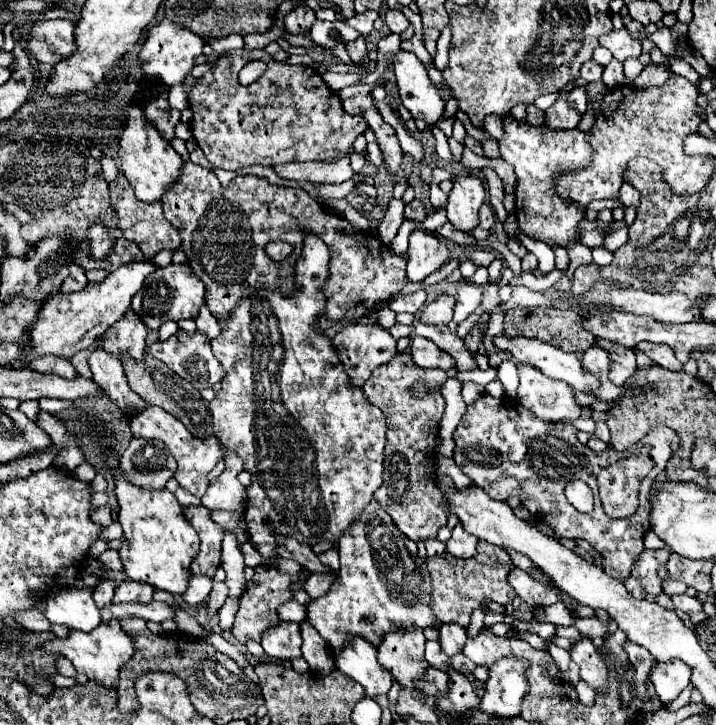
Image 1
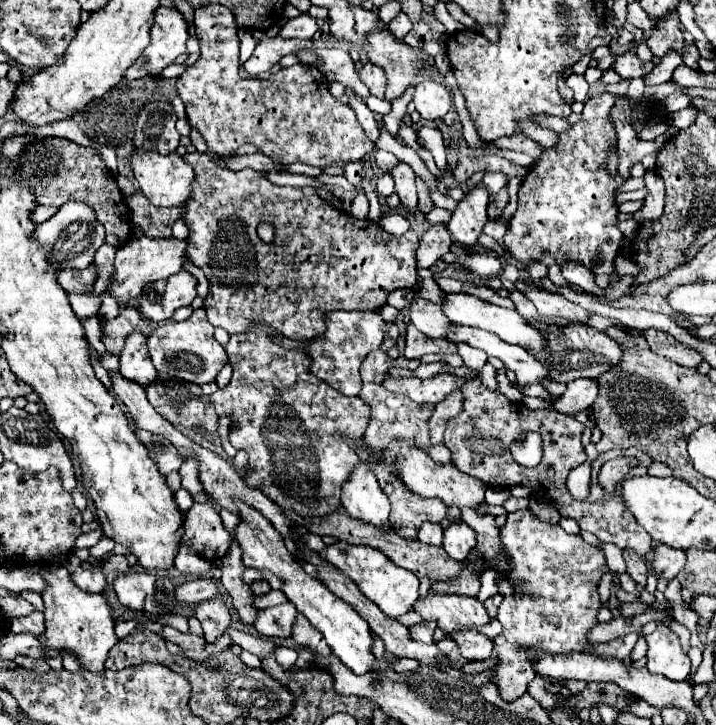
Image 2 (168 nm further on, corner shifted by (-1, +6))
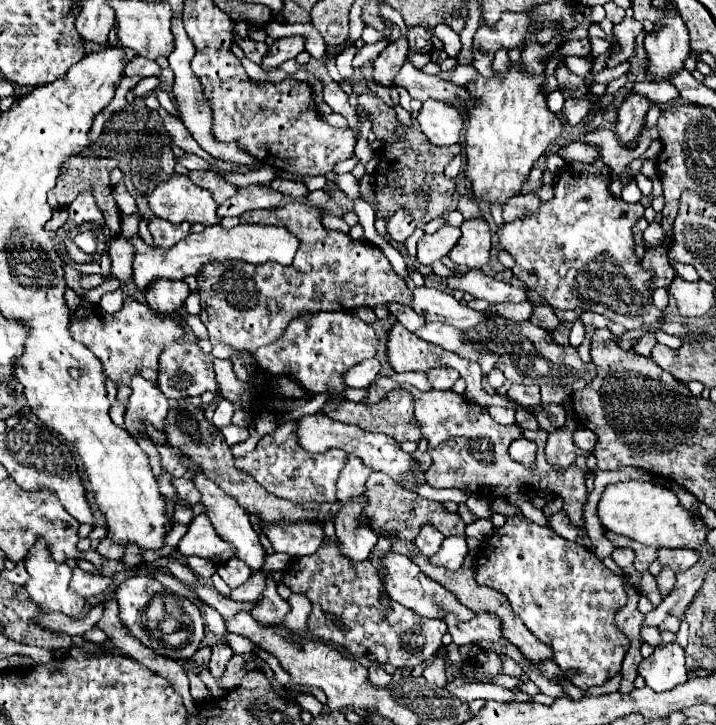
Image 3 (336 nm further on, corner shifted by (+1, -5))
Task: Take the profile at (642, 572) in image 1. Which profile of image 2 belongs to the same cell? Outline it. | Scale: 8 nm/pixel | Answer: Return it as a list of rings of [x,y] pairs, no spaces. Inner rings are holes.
[[[658,545],[652,565],[654,565],[654,571],[656,571],[658,579],[670,581],[678,575],[682,565],[686,565],[686,551],[670,549],[666,545]]]

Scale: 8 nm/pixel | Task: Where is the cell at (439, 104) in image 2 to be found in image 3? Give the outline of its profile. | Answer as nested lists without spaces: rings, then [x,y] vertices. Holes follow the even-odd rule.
[[[426,100],[416,120],[424,136],[436,146],[454,144],[460,140],[462,114],[450,104],[440,104],[440,100]]]

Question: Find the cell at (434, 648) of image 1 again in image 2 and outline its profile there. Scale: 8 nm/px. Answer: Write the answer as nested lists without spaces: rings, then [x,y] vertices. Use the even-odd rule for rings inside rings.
[[[434,619],[410,627],[410,629],[408,629],[408,631],[410,631],[410,637],[412,637],[414,641],[420,641],[420,643],[422,643],[422,641],[430,641],[430,625],[434,625]]]

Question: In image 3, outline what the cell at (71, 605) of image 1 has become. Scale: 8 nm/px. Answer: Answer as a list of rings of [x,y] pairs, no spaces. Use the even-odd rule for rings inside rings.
[[[74,568],[70,590],[76,592],[76,594],[80,594],[82,598],[98,596],[98,594],[106,592],[110,586],[112,586],[112,578],[110,576],[96,576],[96,574],[84,572],[80,568]]]

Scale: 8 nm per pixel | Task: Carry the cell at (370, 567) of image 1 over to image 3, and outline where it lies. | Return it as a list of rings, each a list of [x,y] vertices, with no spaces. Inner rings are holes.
[[[348,456],[348,464],[344,466],[338,478],[338,500],[352,502],[352,498],[362,496],[366,492],[366,480],[370,472],[372,470],[368,470],[362,460],[358,460],[356,456]]]

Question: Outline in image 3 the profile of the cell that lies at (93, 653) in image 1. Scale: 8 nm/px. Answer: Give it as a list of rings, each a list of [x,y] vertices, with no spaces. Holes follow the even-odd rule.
[[[38,540],[32,548],[32,552],[28,554],[26,562],[26,570],[30,574],[30,580],[26,584],[26,590],[30,594],[30,598],[34,600],[34,604],[38,604],[40,612],[44,614],[52,614],[52,612],[60,612],[66,614],[68,618],[80,618],[86,606],[86,600],[74,592],[68,592],[68,582],[72,578],[72,570],[68,568],[68,564],[58,564],[50,558],[50,552],[46,550],[46,544],[42,540]]]

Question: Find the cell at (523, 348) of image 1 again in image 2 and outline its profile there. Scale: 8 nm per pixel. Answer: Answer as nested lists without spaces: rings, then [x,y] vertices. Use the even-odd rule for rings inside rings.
[[[448,293],[444,295],[444,303],[442,303],[442,311],[446,313],[446,317],[458,325],[470,325],[470,327],[478,327],[478,329],[486,329],[490,333],[496,333],[498,337],[502,337],[506,343],[514,343],[520,345],[528,351],[540,351],[546,347],[546,341],[542,339],[542,335],[526,325],[526,321],[518,315],[518,311],[510,311],[504,307],[496,307],[492,303],[486,303],[474,295],[466,295],[466,293]]]

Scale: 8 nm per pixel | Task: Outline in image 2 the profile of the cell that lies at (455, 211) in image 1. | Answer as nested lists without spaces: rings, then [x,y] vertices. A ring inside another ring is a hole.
[[[474,187],[458,203],[458,207],[448,223],[448,229],[456,243],[460,243],[468,249],[478,243],[478,237],[488,221],[486,205],[488,205],[488,191],[484,187]]]

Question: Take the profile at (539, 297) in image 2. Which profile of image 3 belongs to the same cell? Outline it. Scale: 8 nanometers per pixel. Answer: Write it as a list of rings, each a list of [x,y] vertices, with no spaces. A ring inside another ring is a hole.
[[[468,270],[464,276],[450,276],[444,278],[444,284],[450,286],[452,290],[464,290],[472,294],[474,298],[488,300],[490,304],[494,302],[526,302],[526,290],[516,288],[512,284],[500,282],[496,278],[486,276],[482,270]]]

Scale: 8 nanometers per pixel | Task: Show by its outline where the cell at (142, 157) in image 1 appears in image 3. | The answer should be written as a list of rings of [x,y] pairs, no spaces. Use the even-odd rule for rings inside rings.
[[[174,172],[170,180],[160,182],[152,192],[148,192],[150,210],[172,224],[180,222],[204,222],[218,224],[216,208],[218,204],[208,190],[196,186],[188,176]]]

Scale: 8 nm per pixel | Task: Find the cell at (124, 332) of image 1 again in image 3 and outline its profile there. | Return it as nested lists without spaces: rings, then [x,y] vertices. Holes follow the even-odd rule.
[[[134,376],[130,382],[132,394],[126,408],[126,430],[130,434],[146,432],[144,422],[152,422],[158,430],[164,430],[164,418],[168,414],[168,398],[158,390],[158,386],[144,376]]]

